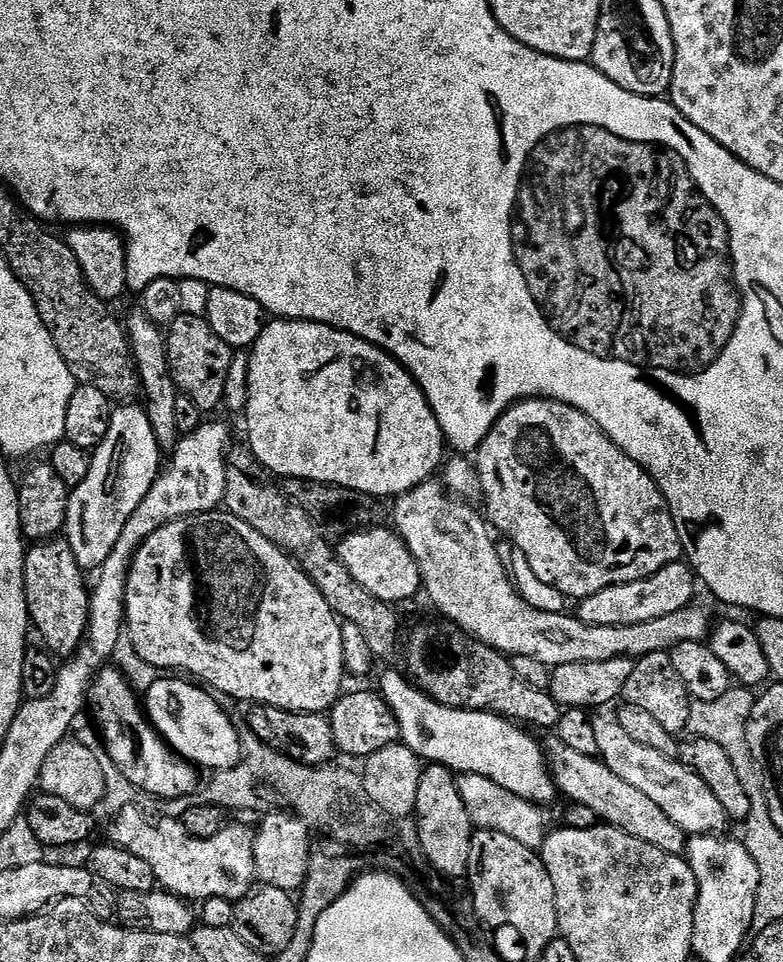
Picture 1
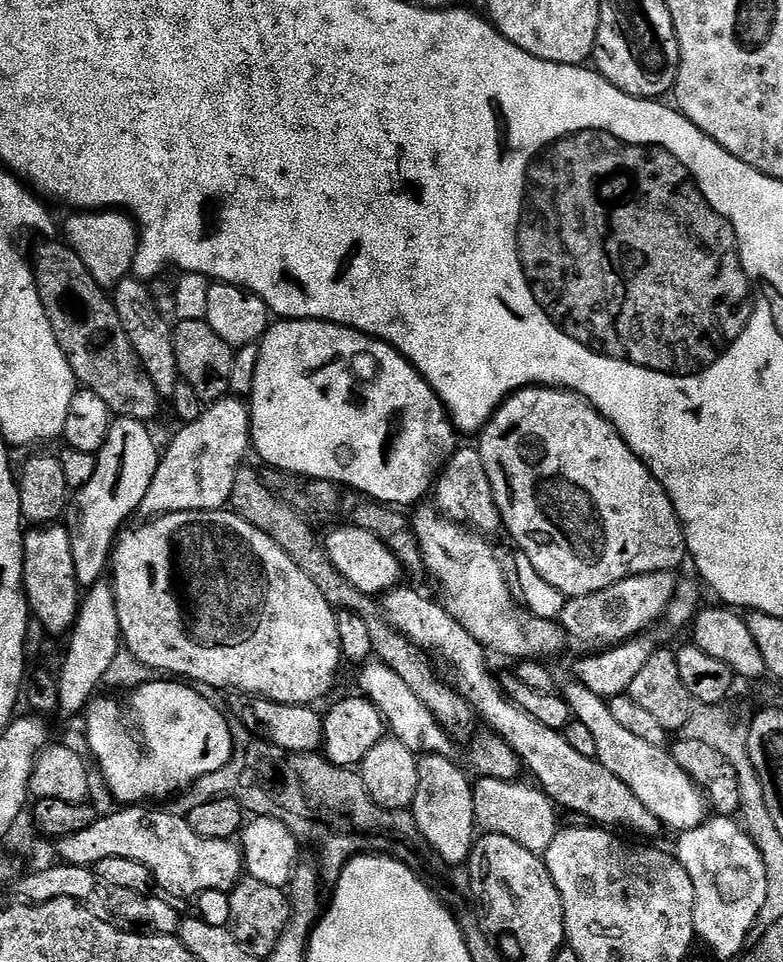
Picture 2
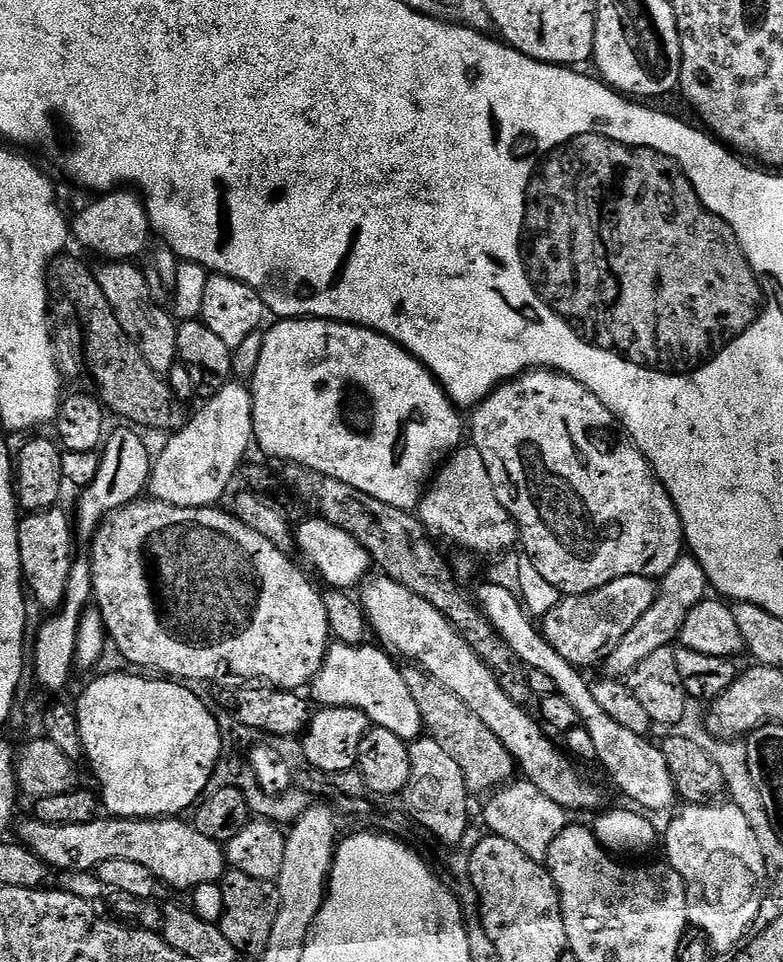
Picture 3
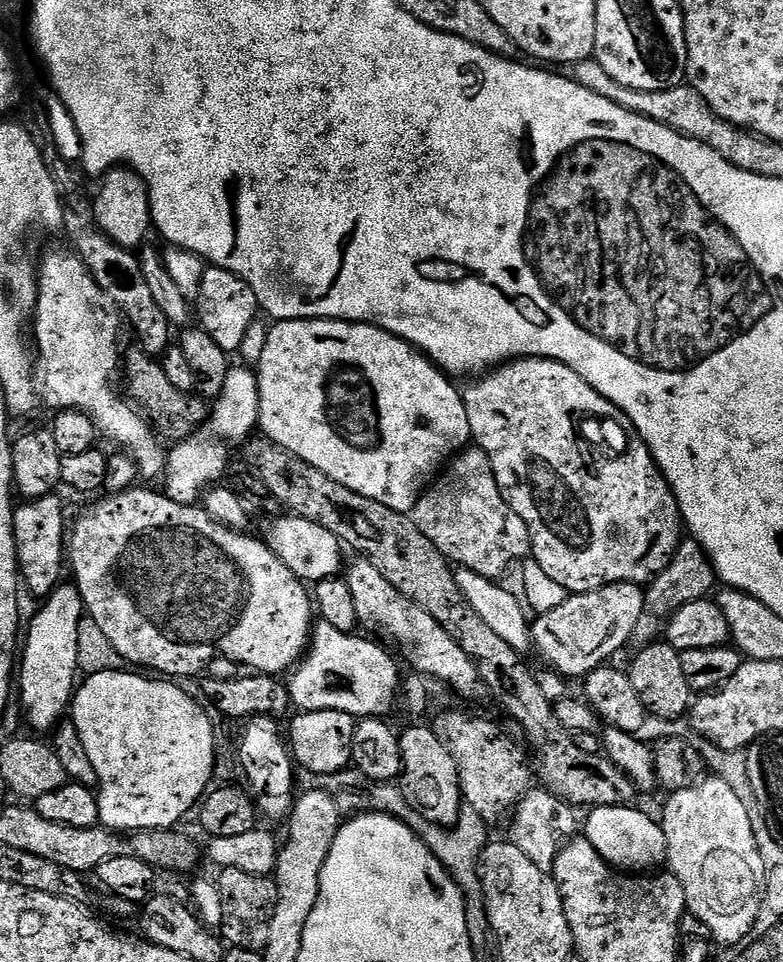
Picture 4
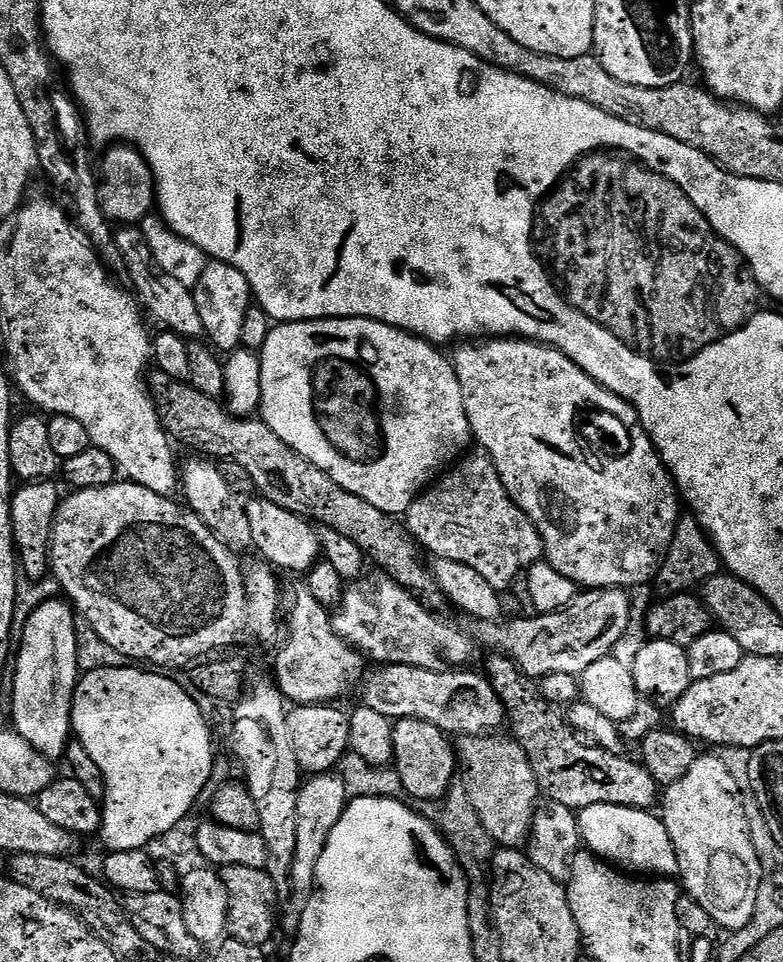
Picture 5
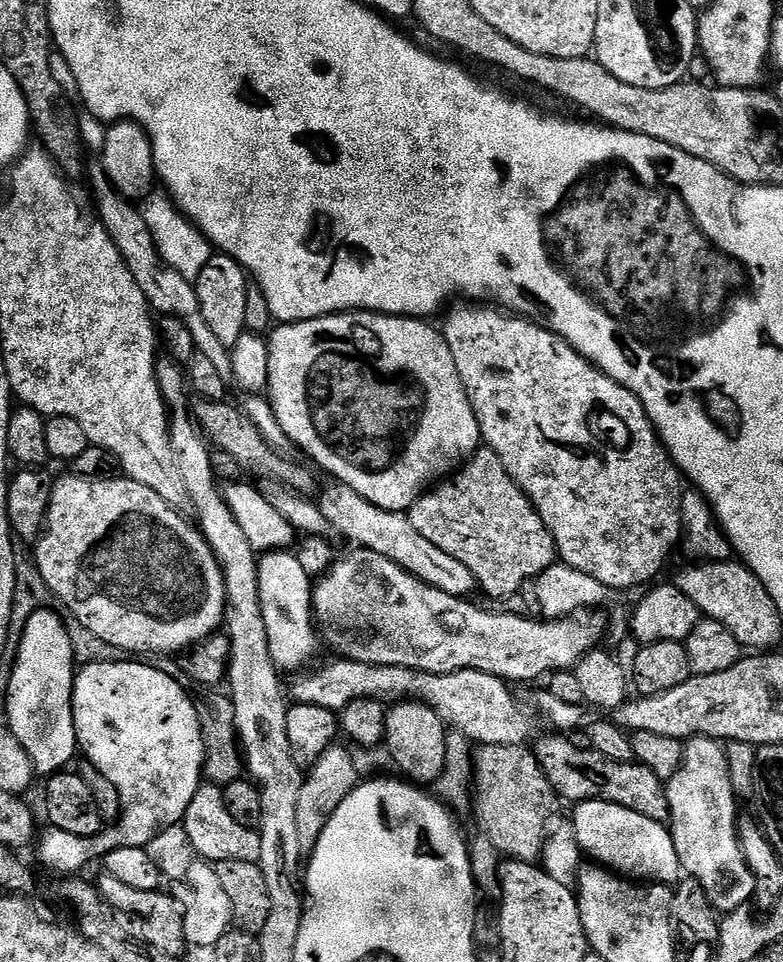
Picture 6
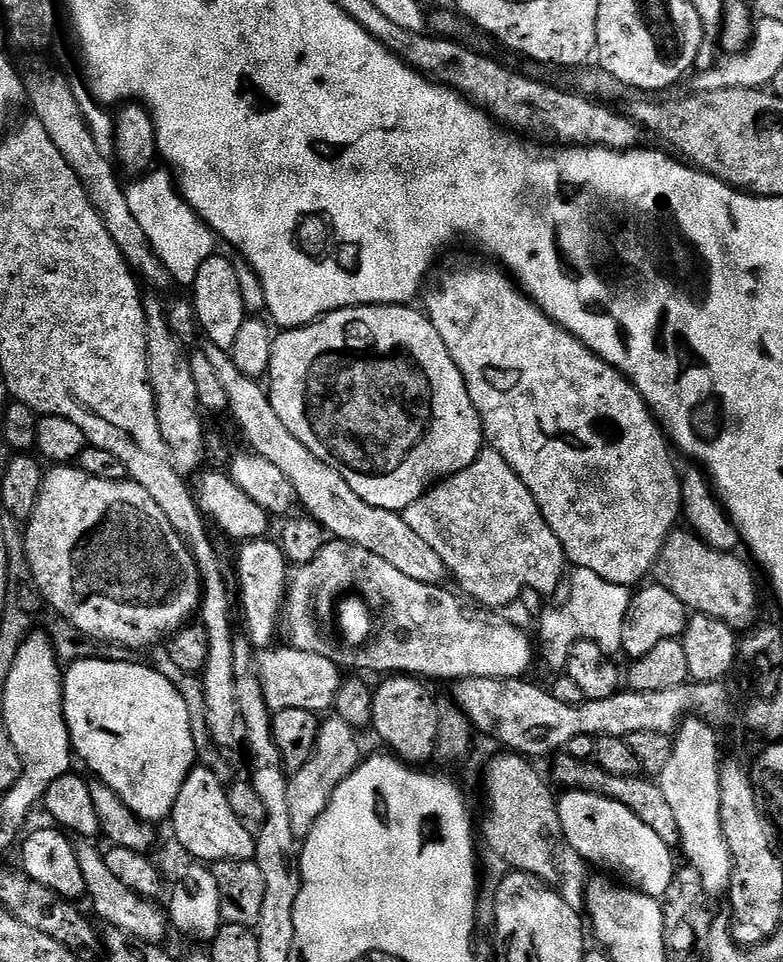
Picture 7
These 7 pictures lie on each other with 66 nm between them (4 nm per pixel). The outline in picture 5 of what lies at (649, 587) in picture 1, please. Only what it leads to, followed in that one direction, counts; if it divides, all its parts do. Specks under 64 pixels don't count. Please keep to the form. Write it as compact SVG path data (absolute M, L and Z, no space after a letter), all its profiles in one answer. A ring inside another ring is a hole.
M593 588L591 590L581 591L565 608L561 608L558 612L532 614L532 617L530 617L529 620L512 620L509 624L504 624L505 622L484 622L479 625L480 644L484 648L492 648L488 650L491 650L493 653L510 657L525 674L533 678L543 678L550 674L570 674L571 676L578 678L586 669L590 666L594 666L594 662L605 660L606 657L613 655L613 653L617 651L615 649L616 643L627 634L628 627L632 624L632 600L628 595L629 593L622 588Z

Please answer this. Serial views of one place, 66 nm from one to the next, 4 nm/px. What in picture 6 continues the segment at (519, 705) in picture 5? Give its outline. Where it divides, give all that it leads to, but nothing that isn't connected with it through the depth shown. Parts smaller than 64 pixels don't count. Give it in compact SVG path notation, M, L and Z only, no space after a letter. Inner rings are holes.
M558 736L538 740L534 744L536 761L540 763L540 769L546 774L550 786L561 801L601 800L617 804L626 810L634 810L634 814L642 814L642 818L661 825L669 819L670 802L665 781L660 780L658 774L654 774L654 770L650 770L645 764L618 764L587 747L575 748L570 741Z

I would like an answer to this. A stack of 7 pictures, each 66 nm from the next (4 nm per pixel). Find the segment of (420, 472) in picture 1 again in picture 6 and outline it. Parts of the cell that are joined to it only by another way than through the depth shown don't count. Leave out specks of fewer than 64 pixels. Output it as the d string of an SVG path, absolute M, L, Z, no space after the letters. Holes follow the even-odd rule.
M337 312L335 316L323 316L317 320L303 320L300 324L280 324L279 326L273 327L270 335L267 337L268 349L270 350L270 378L268 379L266 396L272 402L272 409L278 418L278 426L282 426L282 430L286 430L286 434L292 439L292 443L297 449L301 448L322 471L329 472L332 475L331 479L333 481L350 486L361 498L369 500L374 506L378 506L387 512L407 513L412 505L429 491L430 486L443 481L445 478L451 477L461 465L475 455L477 449L482 444L478 418L474 414L474 410L470 406L470 398L462 386L462 378L458 374L458 366L454 366L454 354L450 354L450 346L445 342L443 335L437 329L435 332L428 324L431 323L425 322L420 318L413 318L411 316L386 316L383 312Z

